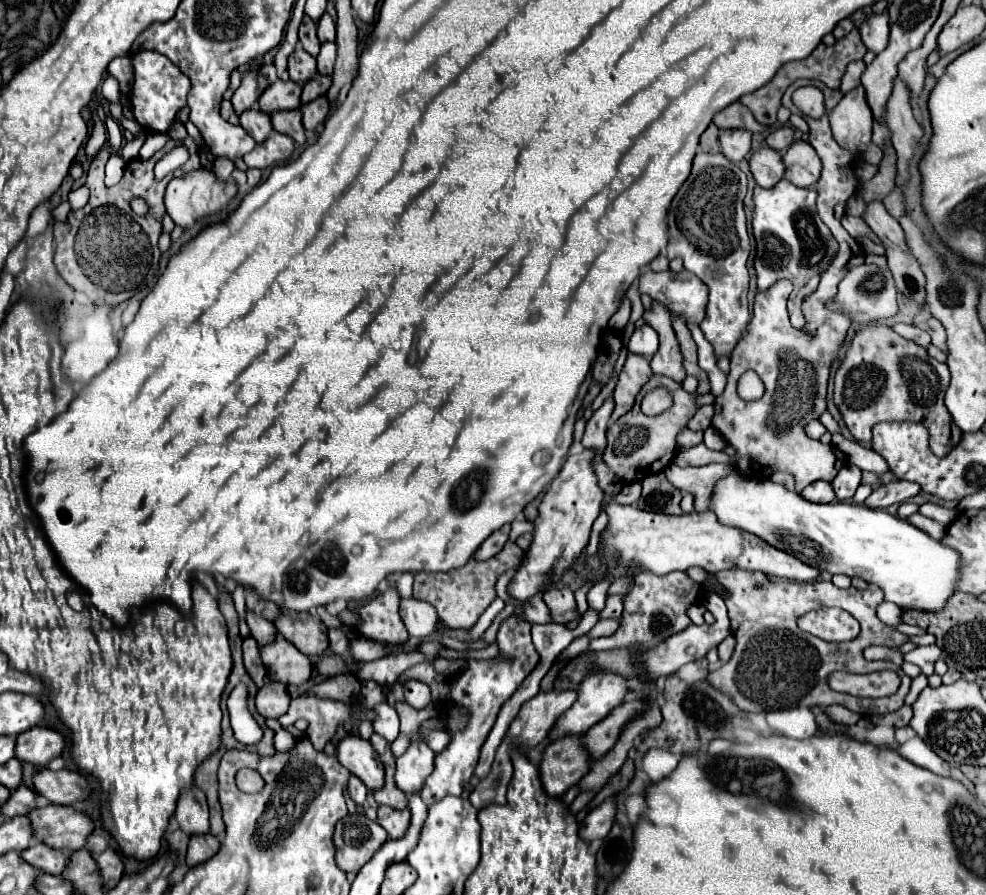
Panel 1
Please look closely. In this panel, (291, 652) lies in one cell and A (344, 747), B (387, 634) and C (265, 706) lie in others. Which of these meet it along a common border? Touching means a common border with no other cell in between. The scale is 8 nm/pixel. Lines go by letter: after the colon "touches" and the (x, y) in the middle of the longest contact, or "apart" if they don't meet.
A: apart
B: apart
C: touches (277, 680)

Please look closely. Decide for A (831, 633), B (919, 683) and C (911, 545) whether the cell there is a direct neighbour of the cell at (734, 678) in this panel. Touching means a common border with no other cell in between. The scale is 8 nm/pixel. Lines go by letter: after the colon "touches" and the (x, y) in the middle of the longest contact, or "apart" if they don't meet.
A: touches (812, 633)
B: touches (907, 692)
C: touches (879, 587)

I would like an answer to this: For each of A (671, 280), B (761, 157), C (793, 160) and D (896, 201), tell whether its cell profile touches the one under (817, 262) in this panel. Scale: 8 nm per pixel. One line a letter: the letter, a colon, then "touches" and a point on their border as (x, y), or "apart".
A: apart
B: touches (770, 187)
C: touches (796, 185)
D: apart

